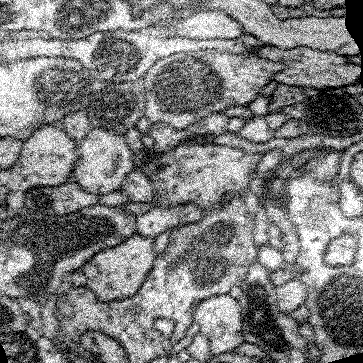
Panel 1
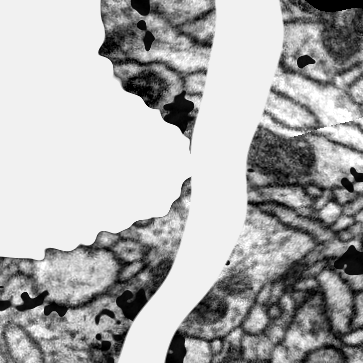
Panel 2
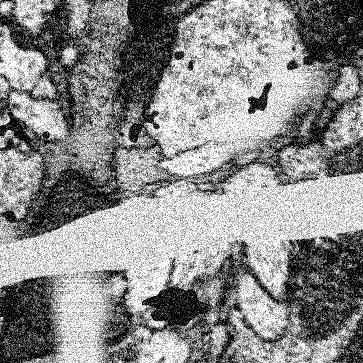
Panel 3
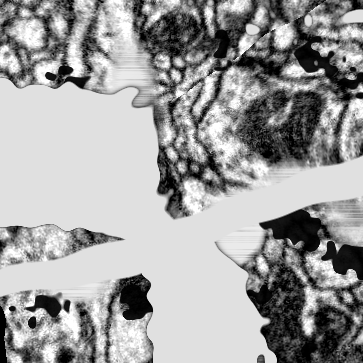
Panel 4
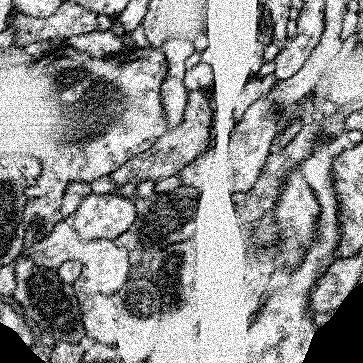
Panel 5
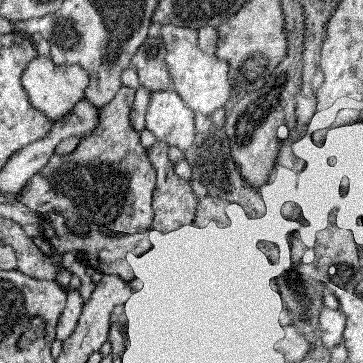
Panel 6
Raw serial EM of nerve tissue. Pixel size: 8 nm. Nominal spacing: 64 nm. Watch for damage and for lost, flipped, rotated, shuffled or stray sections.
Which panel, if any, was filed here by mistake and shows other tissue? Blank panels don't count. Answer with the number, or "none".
3

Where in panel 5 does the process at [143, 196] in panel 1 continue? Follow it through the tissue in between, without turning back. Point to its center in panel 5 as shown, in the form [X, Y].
[75, 193]

